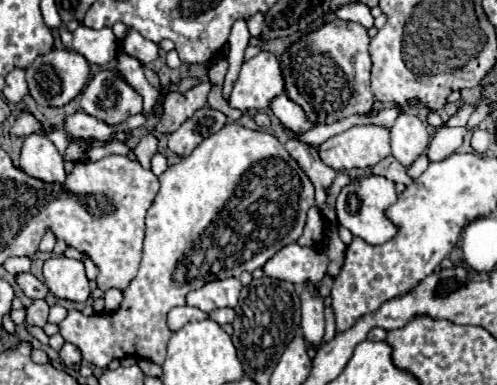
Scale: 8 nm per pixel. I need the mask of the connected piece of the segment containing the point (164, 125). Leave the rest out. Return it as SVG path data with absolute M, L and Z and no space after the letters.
M200 82L198 86L194 86L186 94L170 92L164 98L164 104L162 104L164 110L162 110L162 116L160 116L158 124L156 124L156 132L162 132L162 134L174 132L196 110L204 108L208 92L210 92L210 82Z

